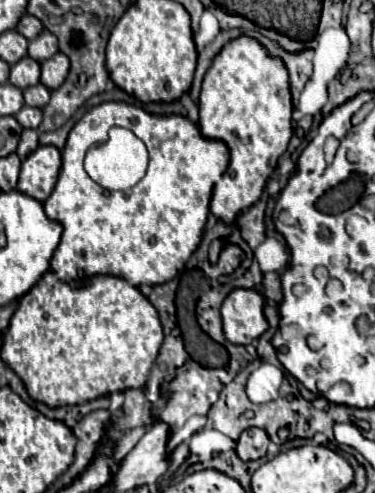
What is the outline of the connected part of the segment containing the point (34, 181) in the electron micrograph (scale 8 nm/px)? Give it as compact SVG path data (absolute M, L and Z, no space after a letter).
M40 145L36 153L32 153L30 157L26 157L26 161L22 161L22 171L16 189L44 203L56 185L60 165L62 165L60 151L52 145Z

